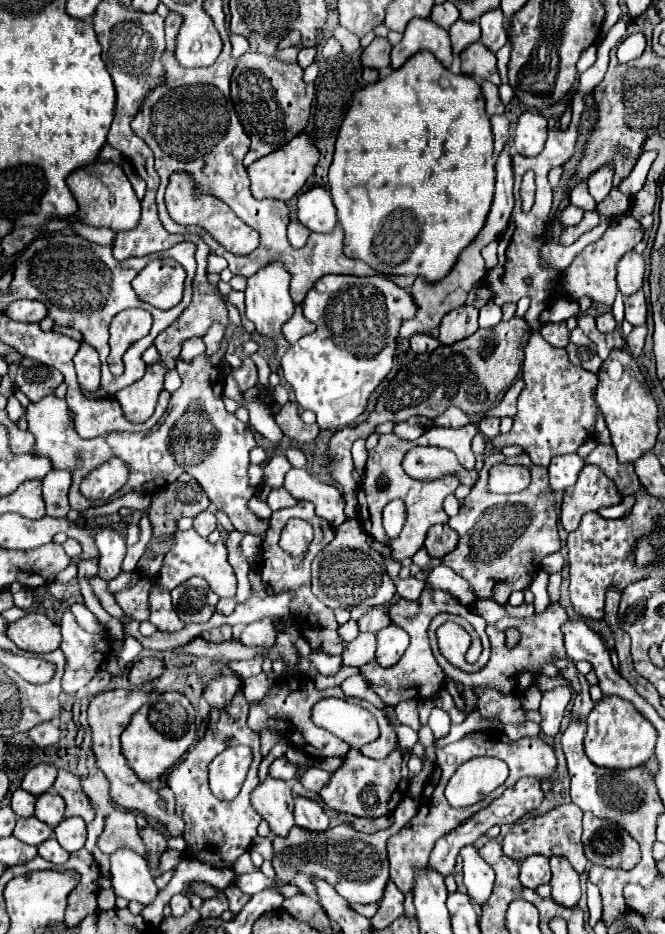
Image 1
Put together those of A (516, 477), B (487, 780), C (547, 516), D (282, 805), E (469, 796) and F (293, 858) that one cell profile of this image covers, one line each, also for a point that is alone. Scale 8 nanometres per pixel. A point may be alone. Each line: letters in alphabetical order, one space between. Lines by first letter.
A
B E
C
D
F

